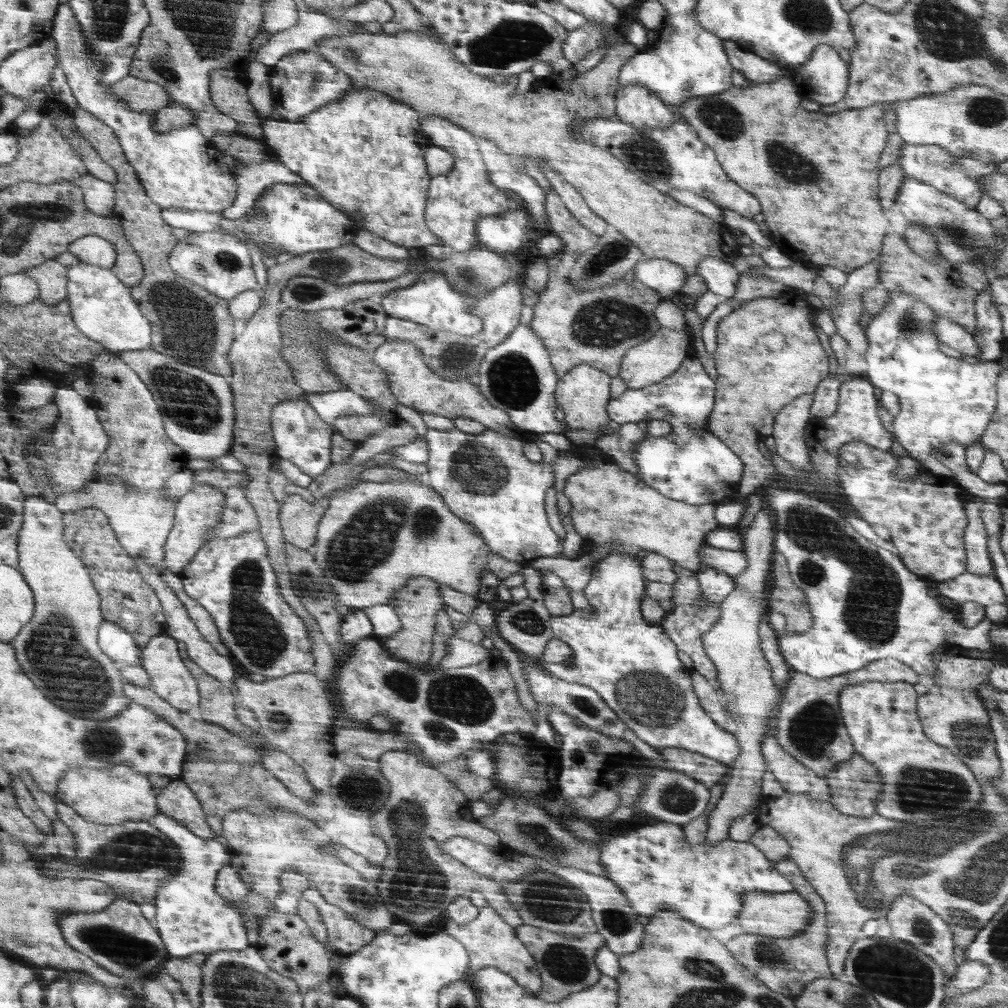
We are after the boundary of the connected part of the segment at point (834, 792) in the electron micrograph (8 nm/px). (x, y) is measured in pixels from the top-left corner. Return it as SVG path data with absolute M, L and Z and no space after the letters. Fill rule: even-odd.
M858 751L854 752L854 757L826 773L825 779L831 789L830 799L836 809L844 814L862 818L871 817L876 812L876 802L883 794L883 780L879 770Z

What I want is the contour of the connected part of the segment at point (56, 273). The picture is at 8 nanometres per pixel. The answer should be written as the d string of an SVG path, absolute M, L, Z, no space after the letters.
M52 259L39 268L25 270L25 275L32 275L41 286L40 300L55 307L63 300L70 298L69 267L58 259Z

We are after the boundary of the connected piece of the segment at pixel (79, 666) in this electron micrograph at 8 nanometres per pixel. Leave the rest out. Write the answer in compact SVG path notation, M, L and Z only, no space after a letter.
M44 496L28 497L25 506L26 524L20 532L20 564L31 587L35 590L38 610L36 618L23 628L11 643L16 647L18 660L24 666L26 674L44 691L44 694L64 710L86 712L84 716L97 721L107 721L129 709L134 700L126 693L123 678L123 666L103 651L98 644L98 636L104 624L103 598L96 590L91 570L83 558L68 544L66 539L65 512L56 503Z

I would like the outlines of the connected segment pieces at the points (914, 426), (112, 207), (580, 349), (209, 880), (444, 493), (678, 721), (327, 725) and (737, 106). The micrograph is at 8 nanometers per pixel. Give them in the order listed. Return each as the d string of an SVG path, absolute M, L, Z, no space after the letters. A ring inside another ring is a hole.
M889 291L888 295L889 299L881 312L872 317L865 329L868 340L868 348L864 353L867 366L865 377L869 379L872 386L882 391L892 392L900 400L900 413L892 423L896 432L894 436L896 446L904 446L904 450L908 450L908 456L918 461L923 470L940 476L953 477L951 468L942 466L936 460L936 451L950 442L957 442L964 449L980 442L998 406L996 380L999 380L1003 366L994 361L994 370L990 370L992 366L990 362L968 364L942 353L938 349L938 344L941 342L933 331L937 312L912 295Z
M88 173L82 176L82 186L86 192L85 200L92 212L100 216L113 216L117 208L117 192L115 185L102 178Z
M565 247L558 254L545 257L550 267L549 281L533 307L529 326L543 340L550 364L558 378L582 363L598 367L612 377L617 376L627 350L634 349L658 332L661 326L654 317L654 310L665 297L659 291L631 278L631 275L602 288L577 290L568 278L561 281L553 272L569 252L575 260L581 255Z
M163 812L152 818L151 822L172 838L179 846L183 856L180 871L162 881L160 891L158 891L158 901L156 901L155 905L157 908L155 925L171 952L171 956L187 957L202 952L211 954L223 950L242 950L248 947L247 929L244 921L242 921L242 914L245 914L246 911L240 911L238 905L234 905L230 899L222 897L217 888L220 871L230 863L232 858L231 847L225 846L218 840L202 838L200 835L194 834L194 831L190 830L189 826Z
M430 428L426 432L424 438L428 441L429 448L429 458L425 463L428 467L428 471L424 477L425 482L443 498L443 501L447 503L448 510L451 510L452 514L455 514L460 519L464 519L466 523L470 523L470 525L476 529L476 533L482 537L483 542L485 542L486 546L489 548L489 552L499 554L510 560L510 562L517 562L521 566L529 566L532 560L542 558L542 556L554 557L560 555L558 553L563 550L560 539L558 539L559 537L549 526L546 510L544 509L546 492L548 492L548 488L552 488L556 481L556 474L552 470L552 463L558 459L559 451L556 448L553 448L546 443L539 444L544 460L542 460L542 462L530 462L530 460L524 456L522 449L524 440L512 438L510 435L498 434L498 432L494 432L494 430L491 429L487 429L484 434L466 434L464 431L457 430L456 428L454 428L454 430L435 430Z
M610 552L604 560L598 562L590 580L590 604L592 612L576 610L564 616L551 616L549 623L554 637L574 650L574 666L550 663L546 668L551 675L568 682L583 684L593 688L607 702L607 705L619 716L619 719L646 744L664 748L683 748L718 762L731 764L741 753L740 742L735 734L716 726L716 722L702 710L698 696L692 690L692 680L688 668L678 660L676 643L670 642L666 631L660 625L648 624L640 616L640 604L644 598L644 574L641 562L636 562L636 554Z
M308 671L260 683L237 677L234 684L240 702L250 708L259 720L260 734L263 734L266 741L284 751L301 766L314 788L318 791L328 788L338 756L338 752L331 745L334 706L317 676Z
M784 73L778 80L756 83L747 83L745 86L735 84L723 93L708 96L696 96L685 100L681 106L676 107L678 118L688 123L696 130L698 138L714 150L718 162L724 172L742 189L752 194L761 204L763 217L769 225L771 236L779 246L791 246L796 248L796 254L792 254L794 260L804 260L806 266L818 269L822 266L833 266L846 273L859 269L874 261L882 253L883 238L891 225L886 217L879 194L879 173L877 165L881 152L886 144L889 132L885 127L885 112L883 103L867 106L864 109L843 110L834 114L826 114L820 111L808 111L800 105L801 96L796 82L792 80L791 73Z

